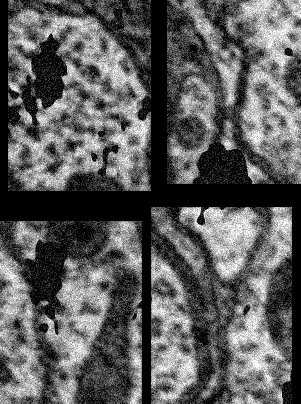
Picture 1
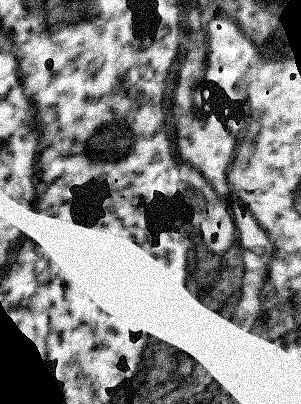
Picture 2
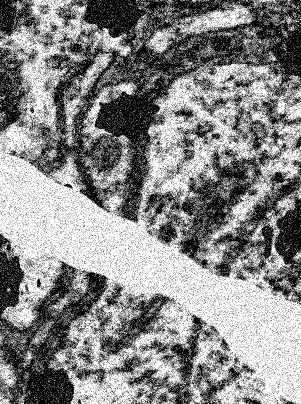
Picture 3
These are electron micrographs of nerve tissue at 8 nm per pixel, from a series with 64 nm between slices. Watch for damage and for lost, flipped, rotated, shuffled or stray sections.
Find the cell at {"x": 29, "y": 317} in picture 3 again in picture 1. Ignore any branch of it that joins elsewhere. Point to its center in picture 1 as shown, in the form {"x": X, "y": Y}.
{"x": 230, "y": 228}

